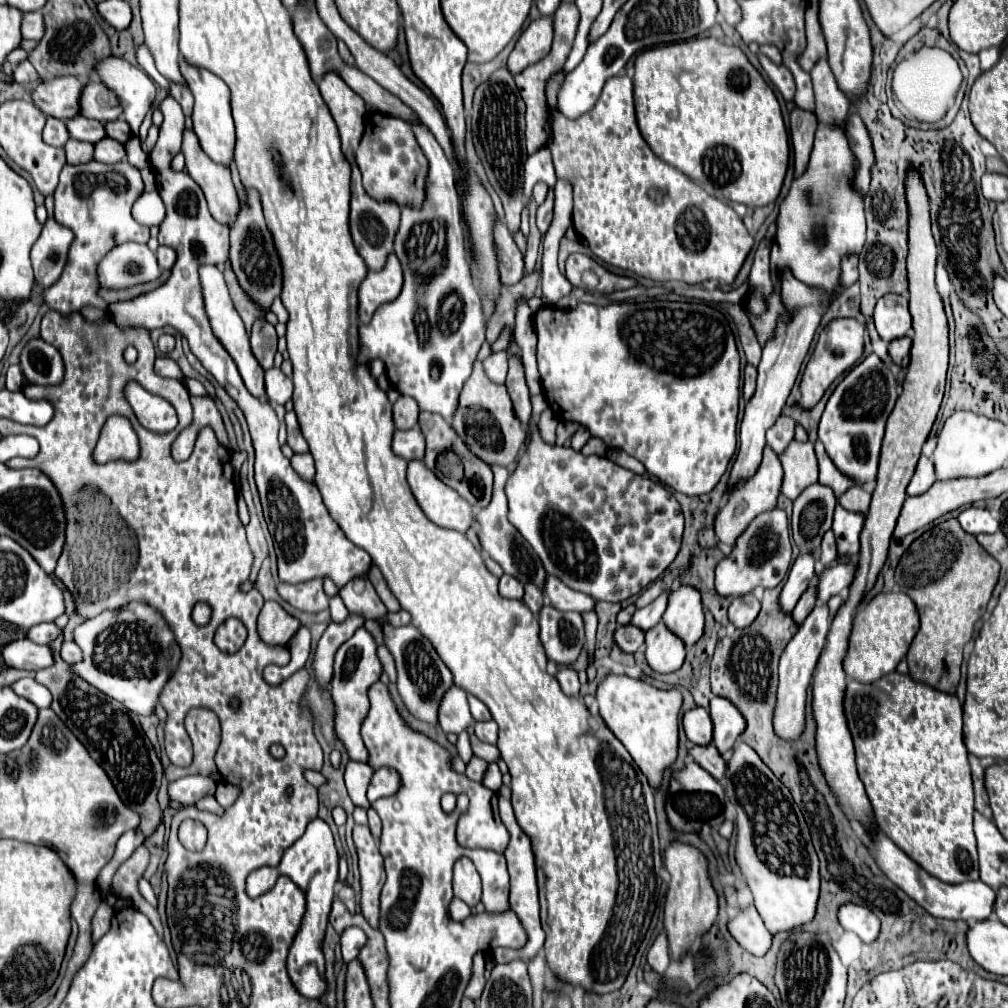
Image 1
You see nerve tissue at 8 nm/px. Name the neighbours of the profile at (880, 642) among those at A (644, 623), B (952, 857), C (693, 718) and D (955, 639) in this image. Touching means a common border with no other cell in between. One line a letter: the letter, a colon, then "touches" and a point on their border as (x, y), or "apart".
A: apart
B: touches (872, 681)
C: apart
D: touches (917, 615)

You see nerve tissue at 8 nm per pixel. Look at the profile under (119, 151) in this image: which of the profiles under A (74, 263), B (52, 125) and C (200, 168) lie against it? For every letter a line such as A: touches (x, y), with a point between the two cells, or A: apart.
A: touches (112, 163)
B: apart
C: apart

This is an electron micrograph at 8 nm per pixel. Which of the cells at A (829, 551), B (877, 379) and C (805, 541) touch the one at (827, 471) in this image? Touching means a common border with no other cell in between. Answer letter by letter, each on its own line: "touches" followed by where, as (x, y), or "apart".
A: apart
B: touches (834, 463)
C: touches (830, 486)

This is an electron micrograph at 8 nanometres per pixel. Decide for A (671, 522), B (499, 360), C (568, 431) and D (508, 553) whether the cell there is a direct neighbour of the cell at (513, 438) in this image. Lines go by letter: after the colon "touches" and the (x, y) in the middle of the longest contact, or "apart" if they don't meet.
A: touches (521, 449)
B: touches (488, 376)
C: apart
D: touches (502, 466)

